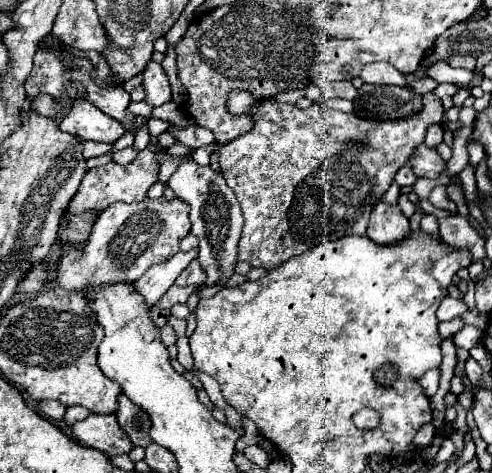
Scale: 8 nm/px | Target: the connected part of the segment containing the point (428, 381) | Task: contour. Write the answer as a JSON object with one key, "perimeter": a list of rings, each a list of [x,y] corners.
{"perimeter":[[[440,368],[428,370],[422,378],[420,378],[420,386],[424,388],[424,392],[428,394],[428,398],[432,398],[438,390],[438,380],[440,380]]]}

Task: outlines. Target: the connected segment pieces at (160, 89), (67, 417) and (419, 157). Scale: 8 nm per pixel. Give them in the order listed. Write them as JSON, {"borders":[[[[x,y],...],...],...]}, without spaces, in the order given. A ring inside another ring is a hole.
{"borders":[[[[150,62],[144,70],[144,88],[146,88],[146,102],[150,106],[162,106],[164,102],[172,100],[172,90],[166,72],[158,62]]],[[[72,406],[72,408],[68,408],[66,412],[64,412],[64,418],[62,418],[62,422],[66,424],[66,426],[72,426],[74,422],[78,422],[78,420],[84,420],[84,418],[88,418],[90,414],[88,414],[88,410],[84,410],[82,406]]],[[[420,144],[412,154],[412,168],[418,178],[438,178],[444,172],[446,164],[436,148]]]]}

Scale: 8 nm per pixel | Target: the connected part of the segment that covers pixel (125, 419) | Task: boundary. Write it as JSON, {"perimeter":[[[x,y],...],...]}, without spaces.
{"perimeter":[[[124,394],[118,396],[116,418],[118,418],[120,428],[130,436],[130,440],[132,440],[134,446],[146,448],[148,444],[152,444],[152,438],[148,434],[152,422],[150,422],[148,414],[140,406],[136,406],[134,402],[130,402]]]}

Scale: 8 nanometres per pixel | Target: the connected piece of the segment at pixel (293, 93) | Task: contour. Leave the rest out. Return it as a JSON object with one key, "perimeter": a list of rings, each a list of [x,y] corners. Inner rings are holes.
{"perimeter":[[[289,90],[288,92],[281,92],[278,95],[271,98],[271,100],[275,100],[278,102],[286,102],[286,103],[296,103],[300,98],[304,96],[303,90]]]}

